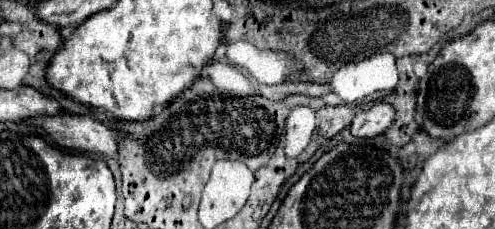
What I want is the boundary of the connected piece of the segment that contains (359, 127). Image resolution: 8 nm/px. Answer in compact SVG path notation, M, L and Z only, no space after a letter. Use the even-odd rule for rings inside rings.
M377 102L369 110L361 110L351 124L351 134L359 138L371 138L385 132L395 120L395 108L387 102Z

